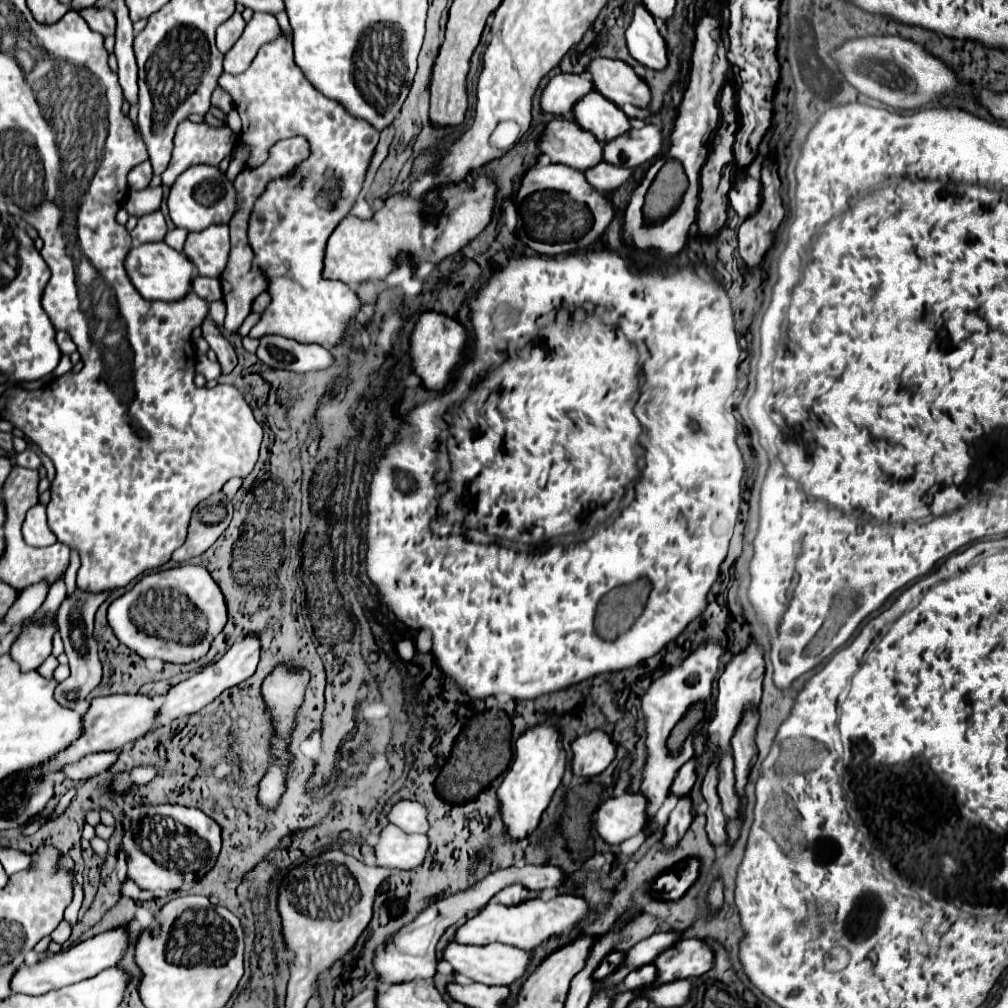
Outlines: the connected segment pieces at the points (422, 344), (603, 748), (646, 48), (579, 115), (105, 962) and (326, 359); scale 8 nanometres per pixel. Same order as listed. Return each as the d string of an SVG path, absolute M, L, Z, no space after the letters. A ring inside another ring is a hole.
M422 312L410 334L410 364L430 390L444 390L454 368L460 364L466 348L466 330L454 318L440 312Z
M602 730L584 734L572 742L572 774L592 778L608 768L616 754L616 744Z
M634 6L634 16L632 22L626 30L626 42L630 54L644 66L652 70L662 70L666 68L666 44L664 38L660 36L652 14L642 6Z
M596 92L586 94L574 104L574 120L582 130L592 132L598 142L610 142L630 128L628 116Z
M124 928L102 932L94 938L78 942L78 944L66 948L66 950L60 950L58 954L42 958L34 966L20 966L10 980L10 988L16 994L28 994L28 996L48 994L50 990L58 990L62 986L92 978L92 976L100 974L102 970L116 966L118 960L122 958L122 952L126 950L126 946L128 946L128 936L126 936Z
M266 334L260 338L256 356L270 368L290 372L324 370L334 362L330 352L318 344L302 344L276 334Z

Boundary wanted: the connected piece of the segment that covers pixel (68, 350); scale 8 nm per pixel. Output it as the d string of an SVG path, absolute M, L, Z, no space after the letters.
M58 332L56 334L56 342L58 342L62 354L72 354L76 350L76 344L72 342L72 338L70 338L68 332Z

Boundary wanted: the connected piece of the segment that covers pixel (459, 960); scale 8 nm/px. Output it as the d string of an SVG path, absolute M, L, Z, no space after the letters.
M450 942L442 950L442 958L452 966L454 974L466 976L474 982L482 982L488 986L508 986L516 978L524 976L528 970L532 956L520 948L512 948L506 944L488 944L488 946L462 946L456 942Z

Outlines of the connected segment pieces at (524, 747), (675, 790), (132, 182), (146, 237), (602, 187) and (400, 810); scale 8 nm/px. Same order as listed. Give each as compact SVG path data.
M540 724L524 732L516 742L516 758L506 772L498 796L498 814L504 822L506 836L510 840L524 840L540 822L542 812L550 804L554 790L558 788L566 768L566 752L560 744L560 734L550 724Z
M690 760L690 762L686 762L686 764L678 770L678 774L676 774L676 778L674 778L672 786L670 786L670 794L678 796L678 798L682 798L682 796L688 796L688 794L690 794L690 788L692 788L692 786L694 786L694 782L696 782L694 766L696 766L696 762L694 762L694 760Z
M142 162L138 166L134 166L130 172L128 172L128 186L130 190L144 190L152 180L152 166L150 162Z
M152 212L146 214L144 218L138 220L136 228L130 232L132 236L132 244L144 244L144 242L160 242L166 236L166 220L162 216L162 212Z
M598 162L596 166L584 170L582 174L590 182L590 186L594 186L600 194L606 194L606 192L616 190L624 182L628 182L628 178L632 176L632 170L622 168L622 166L612 166L606 162Z
M400 800L396 802L390 812L386 814L390 824L396 824L408 834L426 834L428 830L428 820L426 820L426 810L418 802L412 800Z

